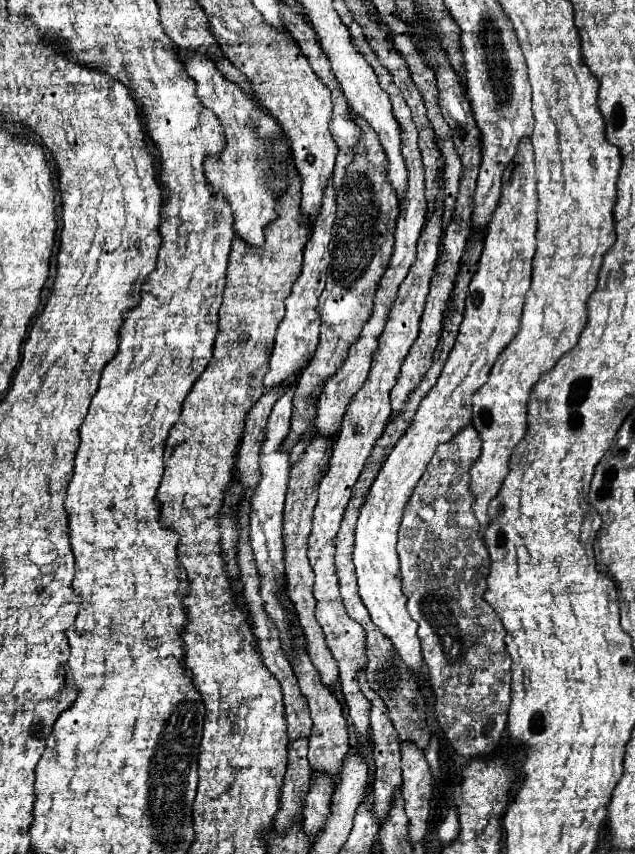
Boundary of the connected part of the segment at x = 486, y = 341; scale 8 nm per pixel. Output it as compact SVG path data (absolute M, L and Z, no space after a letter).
M521 140L513 162L503 174L503 192L497 210L489 222L479 268L471 278L465 298L463 322L455 346L435 382L435 386L421 400L415 418L401 440L393 446L385 464L381 466L375 482L371 484L365 504L361 506L357 520L357 546L353 550L353 562L357 570L359 596L369 610L373 624L393 642L399 658L407 670L419 676L423 672L421 642L417 636L417 624L409 616L405 604L407 598L401 592L401 574L397 560L397 530L401 524L403 508L411 498L427 460L431 460L435 448L441 442L451 440L463 426L471 422L471 396L487 382L489 372L501 354L501 350L515 338L521 324L521 308L525 292L531 284L531 260L535 254L535 230L537 230L537 188L535 188L535 164L529 140Z

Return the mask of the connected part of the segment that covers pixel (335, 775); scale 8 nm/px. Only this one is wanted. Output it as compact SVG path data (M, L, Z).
M295 626L295 638L299 640L299 660L295 660L295 674L297 674L297 680L299 680L301 692L303 692L303 696L309 702L311 720L313 720L313 732L311 732L311 738L309 738L309 766L317 774L325 774L333 782L339 782L339 774L341 774L339 770L343 768L343 756L349 754L347 722L345 722L345 718L341 714L339 700L321 684L319 672L309 662L309 656L305 652L305 644L303 644L303 636L301 636L299 626Z

